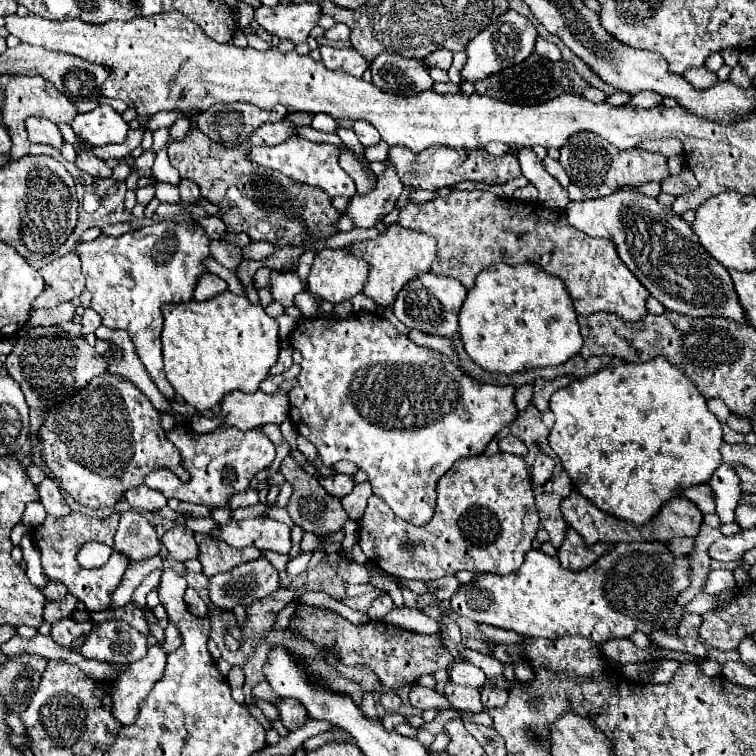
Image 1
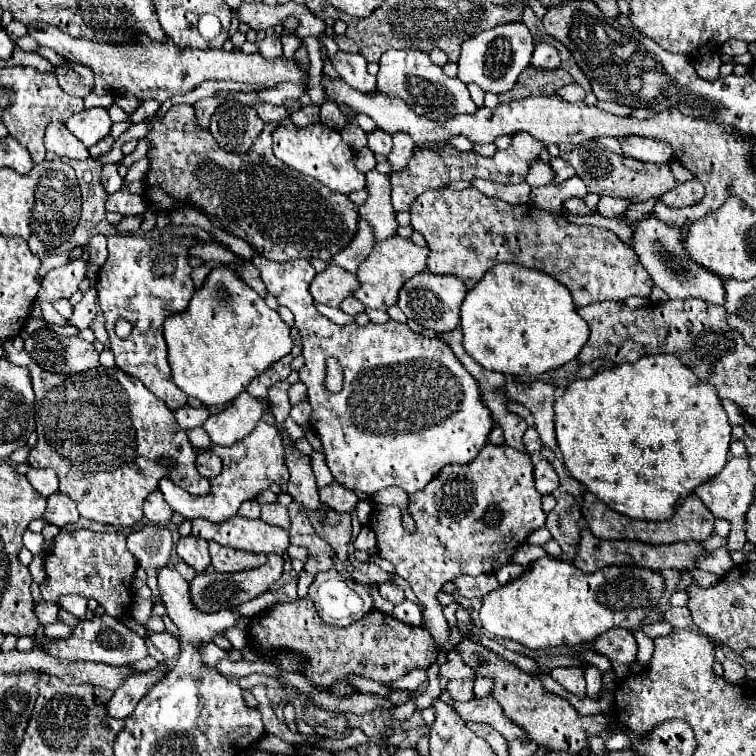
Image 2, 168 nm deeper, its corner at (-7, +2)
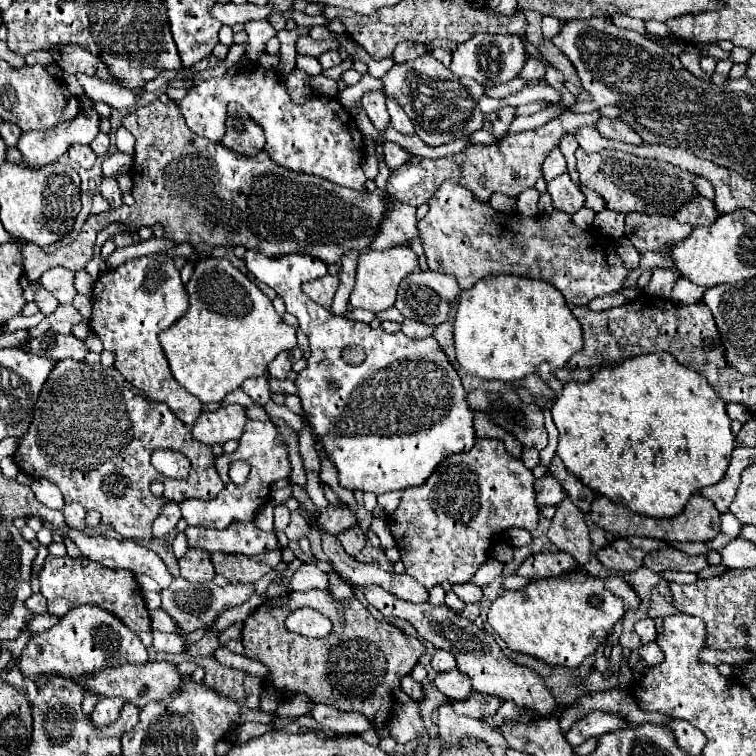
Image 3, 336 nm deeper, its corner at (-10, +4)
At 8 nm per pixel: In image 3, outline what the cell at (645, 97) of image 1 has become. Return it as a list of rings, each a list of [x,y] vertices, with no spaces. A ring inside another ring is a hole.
[[[599,109],[591,113],[569,113],[565,111],[561,117],[551,119],[543,127],[537,127],[533,131],[521,131],[511,133],[505,139],[501,139],[497,145],[469,145],[461,153],[443,157],[443,159],[425,159],[425,157],[411,157],[401,169],[391,171],[391,177],[387,179],[387,195],[395,197],[401,203],[419,207],[427,203],[427,199],[439,189],[443,181],[459,183],[473,193],[477,193],[481,199],[489,199],[491,193],[505,193],[509,197],[521,195],[525,189],[533,187],[535,181],[541,177],[541,165],[547,159],[549,151],[559,145],[561,135],[575,133],[581,125],[595,125],[601,119]]]

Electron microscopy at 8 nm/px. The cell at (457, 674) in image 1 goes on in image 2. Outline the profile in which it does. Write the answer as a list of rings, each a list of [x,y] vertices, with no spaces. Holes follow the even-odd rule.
[[[450,651],[446,663],[440,665],[440,677],[446,677],[446,679],[472,679],[472,669],[468,665],[464,665],[464,661],[460,659],[460,655],[456,651]]]

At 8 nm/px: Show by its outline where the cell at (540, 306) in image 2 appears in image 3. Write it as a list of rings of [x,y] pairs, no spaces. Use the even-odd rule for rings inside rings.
[[[507,273],[483,277],[483,281],[477,281],[471,289],[461,291],[453,327],[459,365],[471,375],[483,379],[497,379],[505,383],[523,379],[529,373],[543,375],[559,367],[565,367],[569,359],[583,347],[581,325],[567,307],[565,297],[551,283],[535,281],[529,277],[515,277]]]

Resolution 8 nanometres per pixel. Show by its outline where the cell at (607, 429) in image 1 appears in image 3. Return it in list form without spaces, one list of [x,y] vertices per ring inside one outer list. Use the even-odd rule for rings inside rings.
[[[671,353],[637,355],[613,367],[601,367],[587,383],[571,381],[563,387],[551,413],[559,429],[557,455],[567,471],[589,489],[639,515],[677,517],[695,491],[715,485],[723,477],[735,447],[725,403],[699,373],[679,365]]]

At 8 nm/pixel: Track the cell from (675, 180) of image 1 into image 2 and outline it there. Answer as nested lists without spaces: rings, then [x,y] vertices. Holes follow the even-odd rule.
[[[692,179],[692,181],[686,181],[686,183],[678,183],[678,187],[664,193],[660,197],[660,201],[666,203],[668,207],[682,209],[682,207],[696,205],[702,197],[704,197],[704,185],[698,179]]]

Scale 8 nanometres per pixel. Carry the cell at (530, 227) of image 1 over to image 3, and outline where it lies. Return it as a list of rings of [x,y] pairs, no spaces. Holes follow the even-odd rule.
[[[445,181],[439,187],[439,191],[435,191],[435,195],[427,205],[429,211],[417,225],[429,269],[455,275],[461,289],[473,287],[475,281],[479,281],[485,275],[497,275],[497,273],[523,275],[551,283],[563,293],[569,307],[577,307],[577,305],[589,305],[589,301],[595,297],[621,291],[631,273],[631,269],[627,269],[623,259],[617,255],[617,243],[613,239],[601,235],[597,227],[589,229],[577,227],[571,215],[559,209],[555,209],[549,215],[537,215],[537,217],[525,217],[519,211],[501,213],[495,211],[489,201],[475,201],[475,195],[469,189],[463,189],[463,185],[455,185],[451,181]]]

